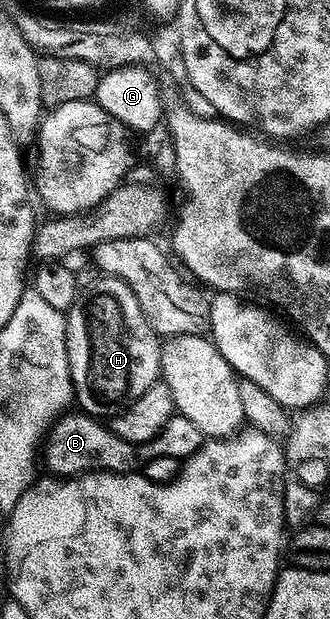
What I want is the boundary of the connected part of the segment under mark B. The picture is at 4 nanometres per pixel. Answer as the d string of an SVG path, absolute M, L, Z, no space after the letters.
M76 413L77 415L62 414L61 418L49 428L47 438L43 443L43 463L50 467L52 474L57 477L72 477L86 471L115 471L129 473L137 463L137 451L141 451L142 460L166 455L184 461L201 448L207 437L187 417L174 413L167 421L165 428L149 443L142 443L140 447L135 443L128 443L110 431L104 422L98 421L92 415Z

